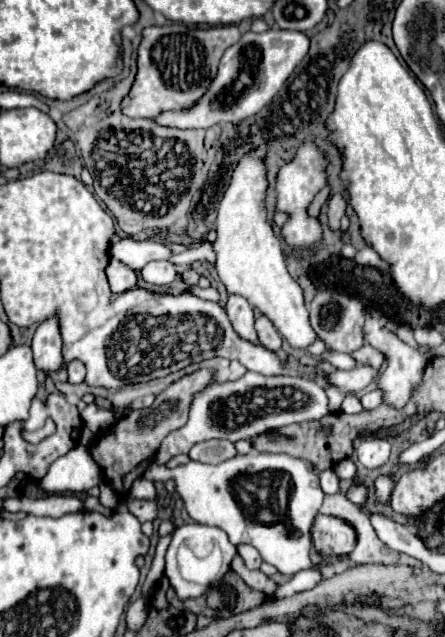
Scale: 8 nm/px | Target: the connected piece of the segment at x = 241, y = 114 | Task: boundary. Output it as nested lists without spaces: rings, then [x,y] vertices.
[[[270,28],[262,34],[246,32],[234,46],[230,46],[222,60],[210,90],[184,112],[162,112],[156,122],[172,128],[208,128],[216,122],[240,122],[268,107],[294,72],[294,68],[308,54],[310,40],[304,32]]]

